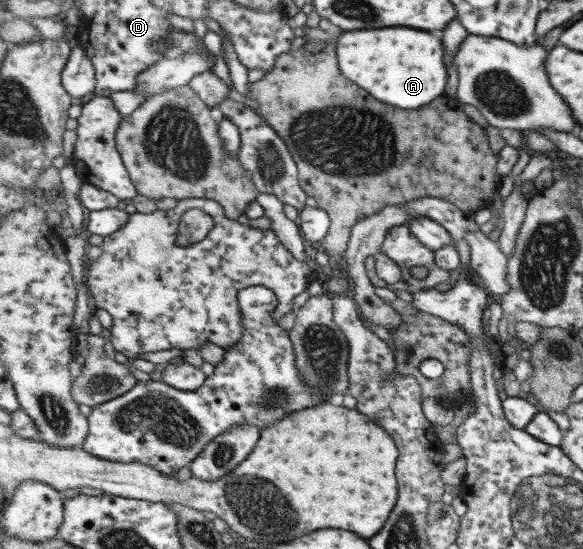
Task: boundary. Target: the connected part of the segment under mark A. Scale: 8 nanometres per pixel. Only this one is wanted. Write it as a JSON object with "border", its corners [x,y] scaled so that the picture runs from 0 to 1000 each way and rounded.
{"border":[[[678,49],[678,53],[623,53],[623,56],[592,56],[578,69],[583,126],[593,138],[630,162],[640,177],[657,188],[681,191],[688,199],[722,199],[763,169],[768,137],[760,115],[763,93],[753,67],[736,56]]]}

